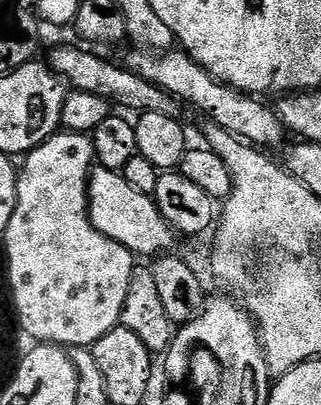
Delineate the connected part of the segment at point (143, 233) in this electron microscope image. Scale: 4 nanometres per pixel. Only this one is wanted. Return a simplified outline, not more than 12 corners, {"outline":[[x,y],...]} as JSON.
{"outline":[[92,167],[94,228],[136,257],[177,240],[154,199],[122,172]]}

